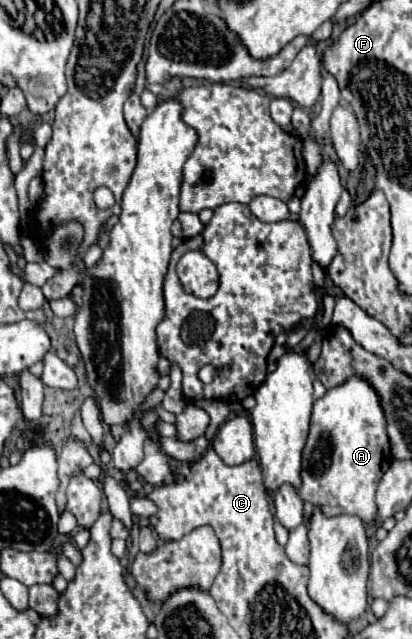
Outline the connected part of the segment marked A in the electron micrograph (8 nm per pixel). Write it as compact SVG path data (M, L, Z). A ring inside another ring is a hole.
M352 375L342 385L328 389L322 399L314 401L310 435L302 453L302 485L298 495L320 507L326 515L358 515L364 523L372 523L376 519L376 487L390 467L392 453L386 435L386 417L374 387L370 387L368 379L362 375Z

